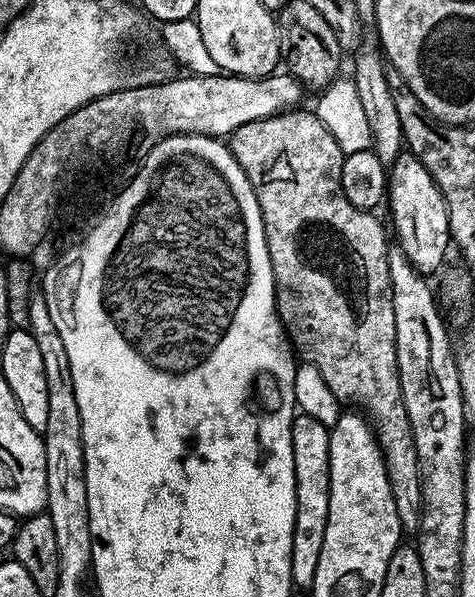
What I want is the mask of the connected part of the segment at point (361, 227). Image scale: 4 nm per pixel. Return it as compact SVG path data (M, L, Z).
M297 107L291 111L277 113L275 116L258 119L238 127L230 135L230 148L234 159L242 167L246 179L250 179L250 187L258 199L258 207L262 211L262 223L266 235L266 247L270 251L270 263L274 271L276 284L276 314L284 324L284 331L291 341L293 350L298 354L301 362L318 367L322 379L330 386L330 391L340 402L359 407L366 414L380 444L380 450L386 463L386 475L390 479L390 491L394 495L394 507L398 511L398 523L405 534L415 535L420 532L422 519L422 483L418 471L418 451L414 451L414 435L410 431L410 419L406 415L406 403L402 403L402 383L398 379L398 363L396 362L396 332L394 331L394 303L392 302L392 288L390 287L390 267L388 266L388 251L390 248L390 235L384 231L384 225L376 218L375 212L359 209L346 199L342 191L340 176L342 163L346 154L340 149L334 135L316 117L315 112L303 113L303 108Z

